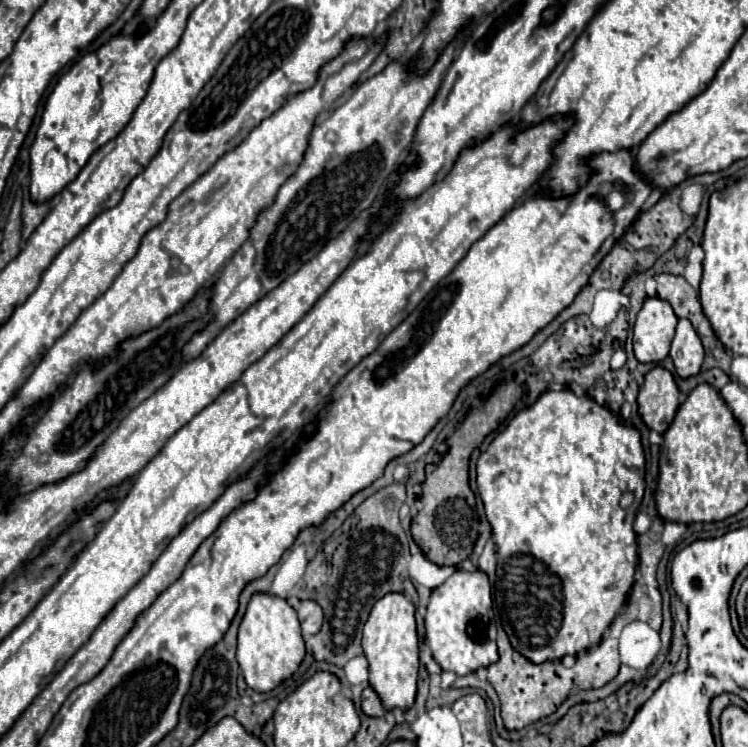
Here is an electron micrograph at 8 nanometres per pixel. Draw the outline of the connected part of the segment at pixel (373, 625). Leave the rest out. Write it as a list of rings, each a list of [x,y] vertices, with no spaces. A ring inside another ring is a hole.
[[[389,592],[377,600],[363,626],[363,652],[369,660],[369,684],[379,694],[387,710],[411,708],[417,692],[417,628],[415,606],[401,592]]]

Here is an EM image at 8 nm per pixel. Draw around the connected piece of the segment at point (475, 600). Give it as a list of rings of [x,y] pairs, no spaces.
[[[457,568],[455,574],[451,574],[439,588],[431,592],[431,600],[427,604],[425,614],[425,630],[433,658],[443,670],[465,676],[469,672],[475,672],[477,668],[497,662],[497,628],[493,616],[491,584],[487,574],[483,570],[467,572]]]

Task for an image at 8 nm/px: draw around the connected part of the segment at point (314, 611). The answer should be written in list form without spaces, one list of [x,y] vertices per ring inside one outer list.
[[[313,600],[301,602],[297,608],[297,614],[299,614],[301,628],[303,628],[303,638],[309,638],[319,632],[321,624],[323,624],[323,610],[317,602],[313,602]]]

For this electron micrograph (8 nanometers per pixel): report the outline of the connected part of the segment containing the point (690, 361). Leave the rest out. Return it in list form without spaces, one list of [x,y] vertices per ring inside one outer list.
[[[681,318],[675,330],[675,338],[671,342],[671,358],[675,370],[681,378],[695,376],[703,364],[703,344],[687,318]]]

